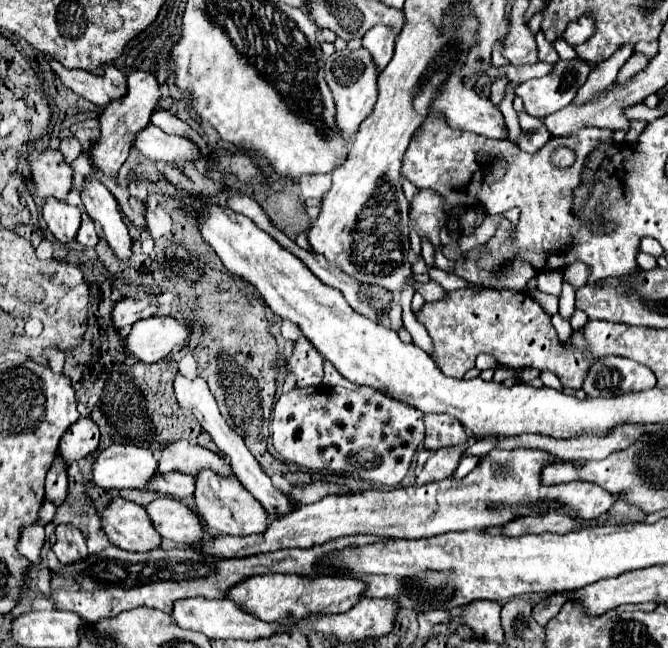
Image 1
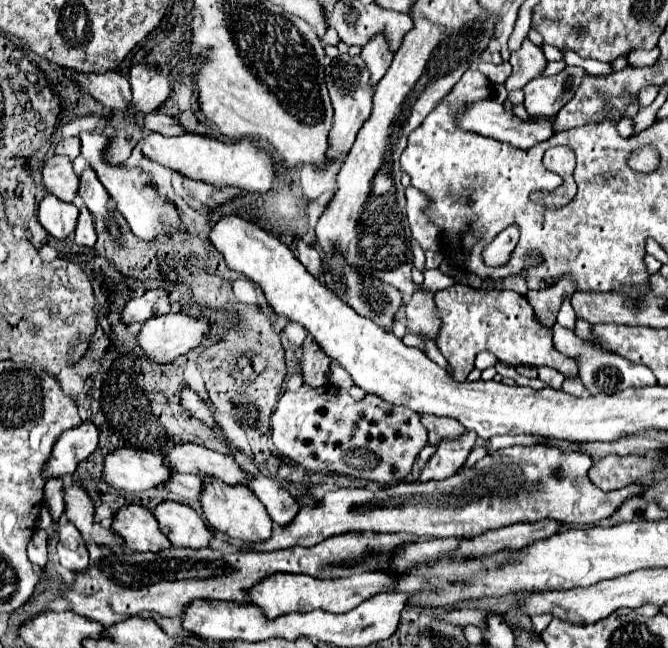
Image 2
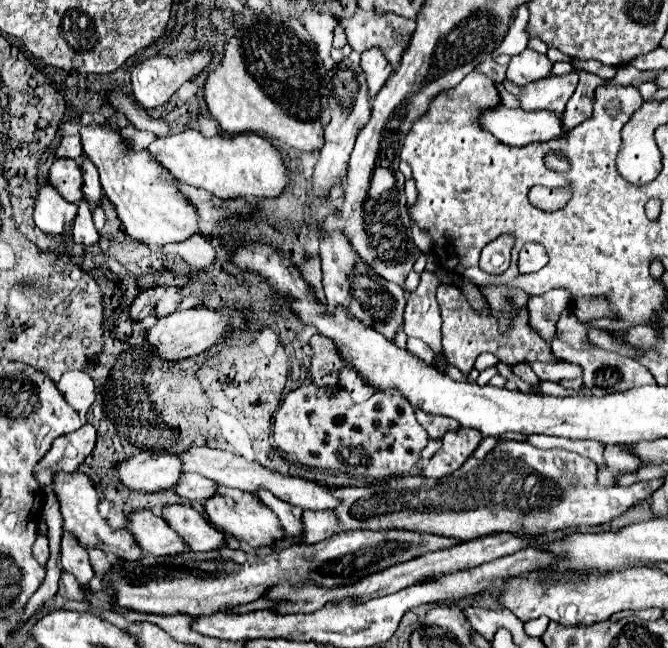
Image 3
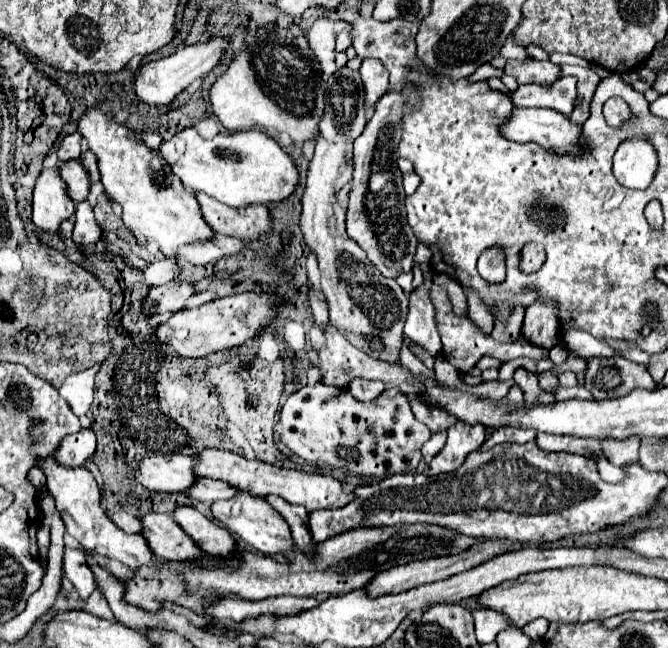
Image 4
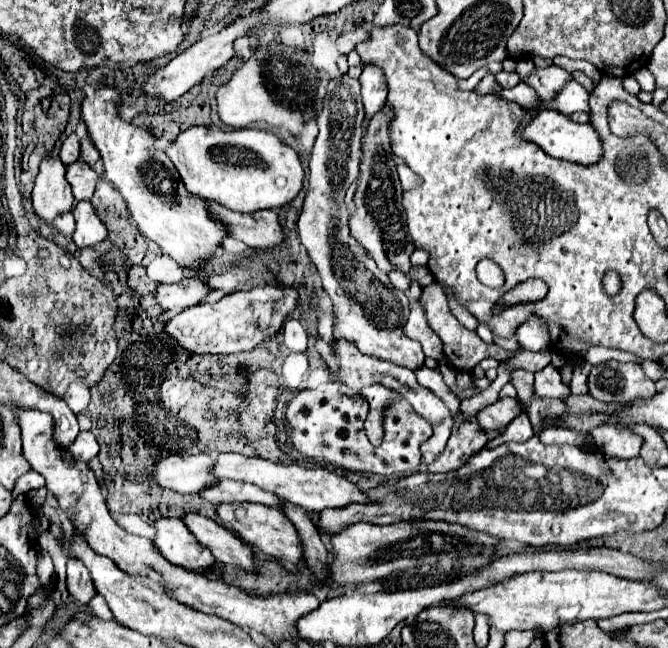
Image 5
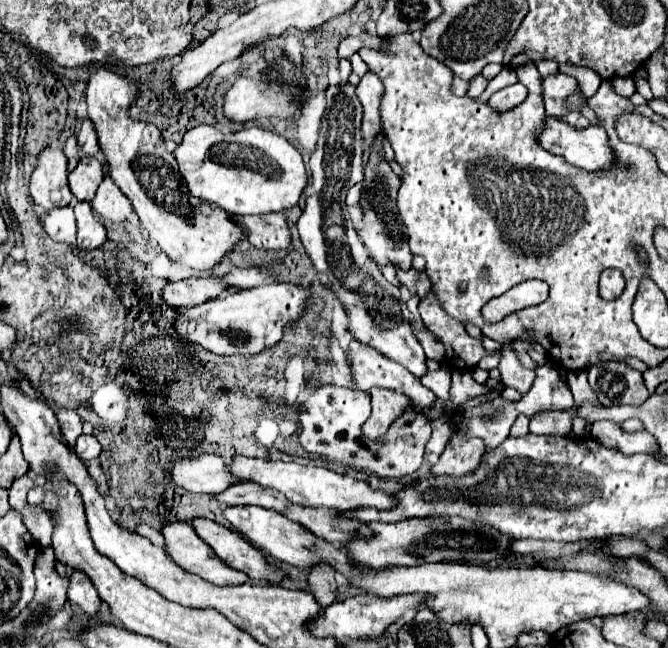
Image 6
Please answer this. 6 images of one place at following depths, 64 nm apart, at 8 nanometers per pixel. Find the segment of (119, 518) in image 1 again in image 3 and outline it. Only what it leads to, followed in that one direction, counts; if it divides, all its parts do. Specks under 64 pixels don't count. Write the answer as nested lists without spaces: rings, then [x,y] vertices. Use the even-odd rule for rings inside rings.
[[[132,510],[126,514],[126,530],[136,538],[136,544],[154,556],[170,556],[184,552],[184,542],[164,524],[160,516],[154,516],[150,510]]]

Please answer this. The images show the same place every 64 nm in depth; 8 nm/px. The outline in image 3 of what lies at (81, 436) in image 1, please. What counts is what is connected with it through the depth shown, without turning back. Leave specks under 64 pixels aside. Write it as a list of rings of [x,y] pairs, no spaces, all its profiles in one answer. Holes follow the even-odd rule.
[[[84,424],[76,432],[56,438],[44,460],[36,464],[36,480],[40,480],[40,484],[52,484],[56,472],[76,472],[94,446],[96,428],[92,424]]]

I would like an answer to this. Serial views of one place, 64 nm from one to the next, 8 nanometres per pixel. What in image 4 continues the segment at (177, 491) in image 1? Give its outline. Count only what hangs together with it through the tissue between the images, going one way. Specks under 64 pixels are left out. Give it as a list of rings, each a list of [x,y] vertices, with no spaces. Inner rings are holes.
[[[196,478],[194,484],[186,490],[186,494],[194,500],[200,500],[200,502],[206,502],[206,504],[212,504],[216,500],[228,500],[236,494],[238,490],[220,482],[220,480],[210,480],[210,478]]]

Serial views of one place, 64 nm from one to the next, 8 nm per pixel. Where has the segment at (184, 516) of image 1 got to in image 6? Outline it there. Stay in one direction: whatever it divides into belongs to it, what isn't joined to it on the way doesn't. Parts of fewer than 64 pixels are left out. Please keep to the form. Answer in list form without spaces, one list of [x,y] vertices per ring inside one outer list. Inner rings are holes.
[[[194,518],[192,522],[194,532],[214,550],[214,554],[228,564],[234,570],[244,572],[252,580],[268,580],[268,582],[280,582],[288,578],[282,570],[268,566],[262,552],[248,544],[244,538],[240,538],[238,532],[232,532],[230,528],[216,524],[206,518]]]

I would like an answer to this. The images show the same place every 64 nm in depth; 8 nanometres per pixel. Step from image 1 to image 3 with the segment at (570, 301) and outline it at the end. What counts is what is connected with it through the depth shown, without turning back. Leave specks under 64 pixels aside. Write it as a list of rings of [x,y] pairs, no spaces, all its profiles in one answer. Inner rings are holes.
[[[565,308],[564,312],[560,314],[558,332],[562,332],[564,340],[566,340],[568,344],[572,344],[574,348],[582,348],[582,344],[588,342],[588,340],[586,340],[586,326],[582,326],[582,324],[576,320],[576,316],[574,316],[574,312],[572,312],[570,308]]]

